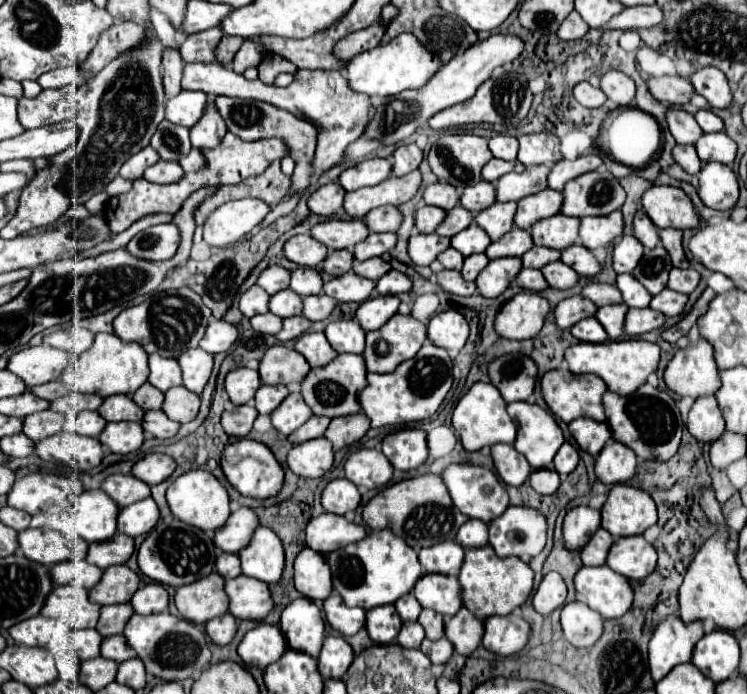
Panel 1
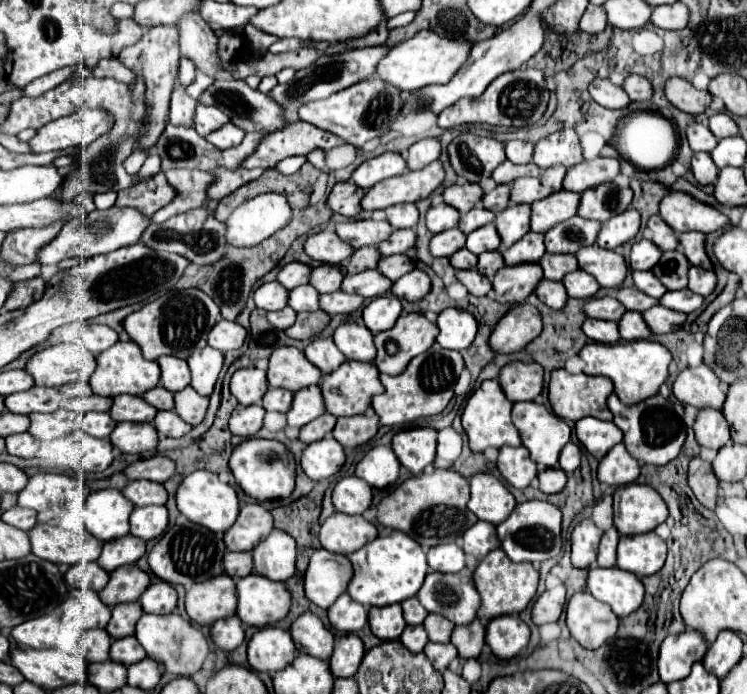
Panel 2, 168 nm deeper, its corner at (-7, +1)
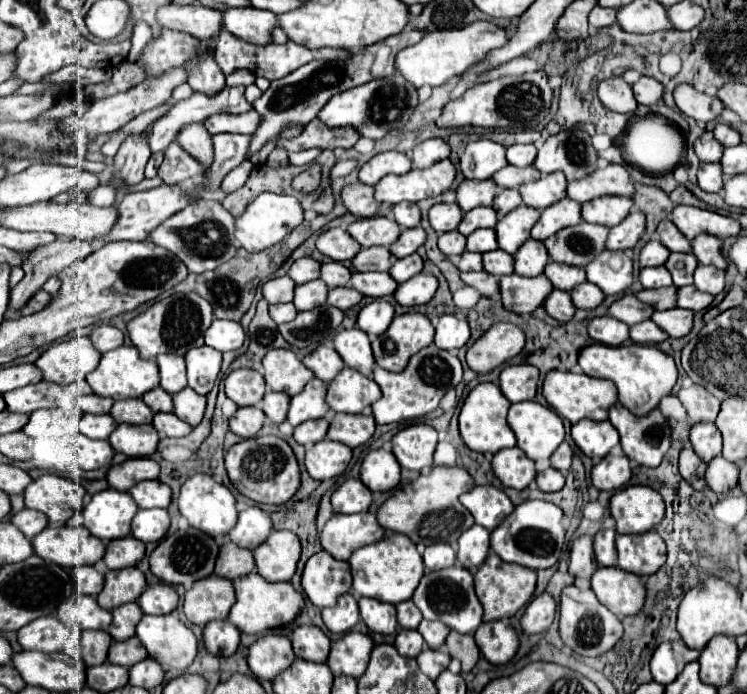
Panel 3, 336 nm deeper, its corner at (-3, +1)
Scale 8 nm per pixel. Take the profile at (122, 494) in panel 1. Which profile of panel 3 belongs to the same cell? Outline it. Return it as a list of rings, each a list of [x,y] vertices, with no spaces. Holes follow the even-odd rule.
[[[145,480],[135,484],[129,494],[139,508],[167,508],[171,504],[171,488],[159,480]]]

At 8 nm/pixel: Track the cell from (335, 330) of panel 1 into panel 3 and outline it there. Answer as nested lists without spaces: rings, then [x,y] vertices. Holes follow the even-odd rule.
[[[359,328],[337,332],[335,350],[339,352],[339,356],[349,368],[355,368],[363,376],[371,376],[375,360],[373,360],[371,344],[365,332],[361,332]]]

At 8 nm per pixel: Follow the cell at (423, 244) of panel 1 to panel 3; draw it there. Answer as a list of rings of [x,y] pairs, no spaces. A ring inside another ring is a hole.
[[[457,230],[439,236],[439,250],[447,256],[461,256],[465,252],[465,236]]]

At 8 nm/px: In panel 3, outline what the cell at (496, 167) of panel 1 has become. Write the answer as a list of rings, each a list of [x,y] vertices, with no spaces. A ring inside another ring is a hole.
[[[509,164],[501,172],[497,172],[497,176],[493,180],[499,188],[519,188],[521,184],[527,184],[527,182],[535,180],[535,176],[537,176],[537,170],[533,166],[517,168],[517,166]]]

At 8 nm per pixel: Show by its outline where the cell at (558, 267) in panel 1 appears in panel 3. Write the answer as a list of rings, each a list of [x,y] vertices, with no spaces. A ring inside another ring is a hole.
[[[585,282],[585,284],[579,284],[577,288],[573,288],[571,298],[573,298],[575,306],[581,310],[595,310],[605,300],[605,294],[595,284]]]

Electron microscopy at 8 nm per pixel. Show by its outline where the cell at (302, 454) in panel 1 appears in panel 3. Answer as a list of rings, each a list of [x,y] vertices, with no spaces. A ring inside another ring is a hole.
[[[321,440],[307,450],[305,466],[311,478],[327,480],[333,476],[341,476],[351,462],[351,448],[341,442]]]

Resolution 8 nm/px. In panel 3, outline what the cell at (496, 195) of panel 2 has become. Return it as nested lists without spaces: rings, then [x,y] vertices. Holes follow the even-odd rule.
[[[499,190],[497,192],[497,200],[493,202],[493,208],[497,212],[499,218],[503,218],[505,214],[509,214],[511,210],[515,210],[517,206],[521,206],[521,194],[517,190]]]

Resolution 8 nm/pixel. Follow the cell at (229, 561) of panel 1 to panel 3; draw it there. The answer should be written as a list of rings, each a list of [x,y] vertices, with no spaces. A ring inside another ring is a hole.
[[[227,542],[221,546],[217,562],[215,562],[215,574],[227,580],[235,580],[239,576],[245,576],[255,570],[255,560],[251,550],[237,546],[235,542]]]

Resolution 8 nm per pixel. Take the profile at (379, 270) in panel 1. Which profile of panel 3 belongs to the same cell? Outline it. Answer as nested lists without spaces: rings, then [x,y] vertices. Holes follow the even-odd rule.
[[[415,252],[415,254],[411,254],[411,256],[405,256],[405,258],[401,258],[401,260],[395,260],[393,266],[391,266],[391,270],[389,270],[389,274],[401,284],[401,282],[413,278],[415,274],[419,274],[421,270],[423,270],[423,260],[421,260],[421,256]]]

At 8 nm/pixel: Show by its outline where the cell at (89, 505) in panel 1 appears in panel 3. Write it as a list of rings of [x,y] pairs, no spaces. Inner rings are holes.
[[[113,488],[97,492],[83,510],[85,528],[103,542],[127,536],[135,514],[137,504],[133,504],[133,498]]]

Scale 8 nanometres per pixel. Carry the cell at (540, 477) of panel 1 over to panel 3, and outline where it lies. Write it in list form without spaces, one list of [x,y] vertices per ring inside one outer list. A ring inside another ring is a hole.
[[[547,468],[547,470],[543,470],[543,472],[537,474],[535,482],[537,482],[537,488],[543,490],[543,492],[557,492],[557,490],[563,488],[565,478],[555,468]]]

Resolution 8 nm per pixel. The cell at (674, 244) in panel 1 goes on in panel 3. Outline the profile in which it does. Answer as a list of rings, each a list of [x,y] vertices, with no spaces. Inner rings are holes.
[[[701,234],[695,240],[691,240],[691,244],[693,244],[693,254],[697,256],[699,264],[713,264],[721,270],[727,268],[727,260],[721,254],[721,246],[723,246],[721,238]]]

